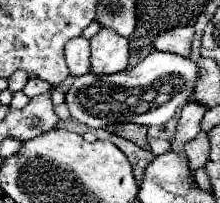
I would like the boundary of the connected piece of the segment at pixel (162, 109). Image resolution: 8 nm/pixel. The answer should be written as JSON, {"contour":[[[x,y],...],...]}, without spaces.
{"contour":[[[152,51],[136,67],[112,73],[94,75],[86,73],[74,79],[66,93],[66,105],[72,119],[86,123],[94,129],[110,123],[138,123],[138,125],[162,125],[168,123],[176,109],[190,101],[198,81],[198,67],[190,59],[172,53]]]}

